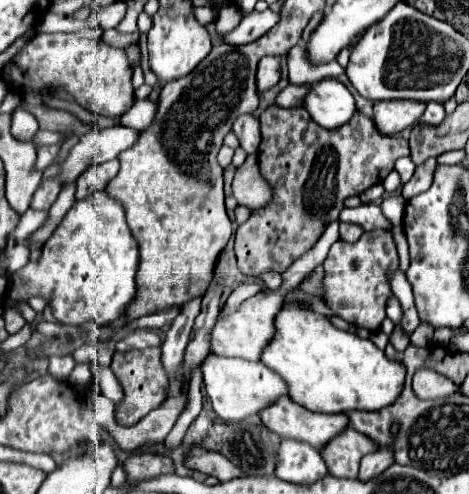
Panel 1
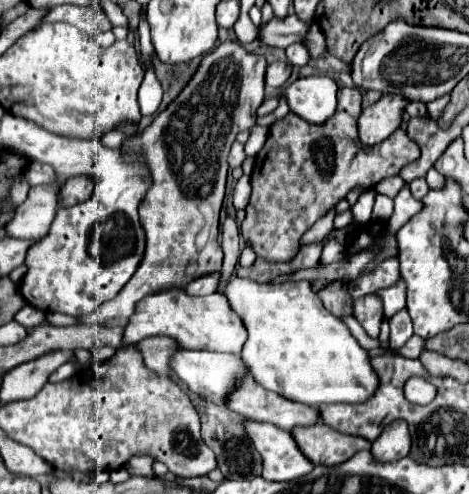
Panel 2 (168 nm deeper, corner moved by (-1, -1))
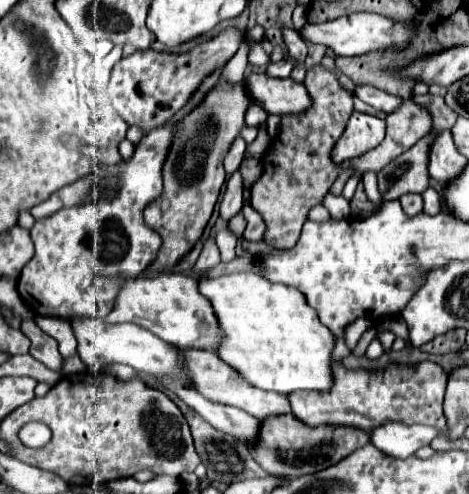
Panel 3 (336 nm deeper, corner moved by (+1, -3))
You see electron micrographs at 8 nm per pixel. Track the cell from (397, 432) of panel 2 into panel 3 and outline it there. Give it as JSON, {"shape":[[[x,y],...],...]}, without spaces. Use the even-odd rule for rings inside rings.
{"shape":[[[387,423],[371,433],[371,443],[391,457],[407,459],[417,449],[429,445],[435,437],[437,431],[433,431],[433,427]]]}

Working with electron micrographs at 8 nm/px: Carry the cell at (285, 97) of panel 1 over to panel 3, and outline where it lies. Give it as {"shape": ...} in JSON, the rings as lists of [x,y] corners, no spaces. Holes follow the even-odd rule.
{"shape":[[[251,103],[247,113],[245,113],[245,125],[247,127],[257,127],[263,121],[267,121],[267,113],[257,103]]]}

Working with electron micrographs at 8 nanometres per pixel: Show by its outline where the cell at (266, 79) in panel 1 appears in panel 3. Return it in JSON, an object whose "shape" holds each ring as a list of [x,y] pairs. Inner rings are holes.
{"shape":[[[285,57],[285,59],[277,61],[277,63],[269,63],[267,65],[267,73],[271,77],[289,77],[291,69],[293,69],[293,59],[289,59],[289,57]]]}

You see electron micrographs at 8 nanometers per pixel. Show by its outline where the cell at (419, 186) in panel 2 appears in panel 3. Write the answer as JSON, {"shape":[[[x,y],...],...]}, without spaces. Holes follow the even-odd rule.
{"shape":[[[411,193],[411,195],[403,195],[403,197],[399,199],[399,203],[401,203],[401,207],[403,207],[405,215],[409,215],[409,217],[413,217],[413,215],[421,213],[421,209],[423,209],[423,203],[421,203],[421,195],[417,195],[417,193]]]}

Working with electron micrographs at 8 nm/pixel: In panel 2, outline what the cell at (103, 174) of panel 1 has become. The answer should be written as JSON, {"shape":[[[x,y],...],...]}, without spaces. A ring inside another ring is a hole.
{"shape":[[[83,175],[67,179],[61,191],[61,205],[69,207],[69,205],[77,205],[81,201],[86,201],[91,196],[94,186],[95,182]]]}

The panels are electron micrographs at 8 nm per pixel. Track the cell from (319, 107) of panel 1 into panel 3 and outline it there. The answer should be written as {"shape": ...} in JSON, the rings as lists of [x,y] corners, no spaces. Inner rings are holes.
{"shape":[[[251,73],[249,77],[245,77],[245,89],[249,97],[267,113],[301,113],[311,105],[307,89],[289,77],[275,79],[267,73]]]}

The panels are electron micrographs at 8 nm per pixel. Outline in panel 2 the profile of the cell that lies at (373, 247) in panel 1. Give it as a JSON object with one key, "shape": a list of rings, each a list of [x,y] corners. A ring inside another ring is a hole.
{"shape":[[[373,293],[353,301],[353,315],[369,337],[379,337],[379,325],[383,321],[383,303],[379,301],[379,295]]]}

